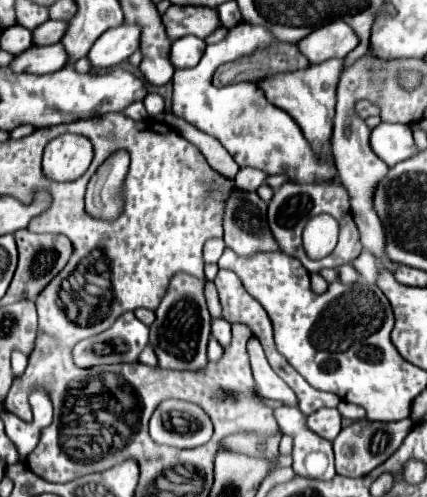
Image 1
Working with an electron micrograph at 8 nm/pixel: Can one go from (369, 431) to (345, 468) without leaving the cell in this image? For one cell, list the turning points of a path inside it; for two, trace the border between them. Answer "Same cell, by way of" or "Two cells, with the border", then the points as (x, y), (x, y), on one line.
Same cell, by way of (361, 451)

